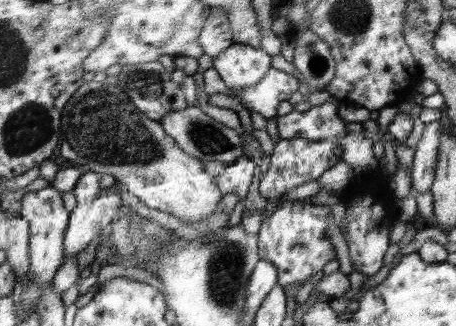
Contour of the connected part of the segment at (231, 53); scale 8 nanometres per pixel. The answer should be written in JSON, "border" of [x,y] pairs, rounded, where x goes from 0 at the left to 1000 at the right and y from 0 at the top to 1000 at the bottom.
{"border":[[[511,129],[469,178],[469,209],[498,267],[518,279],[557,264],[596,209],[594,175],[570,147]]]}

